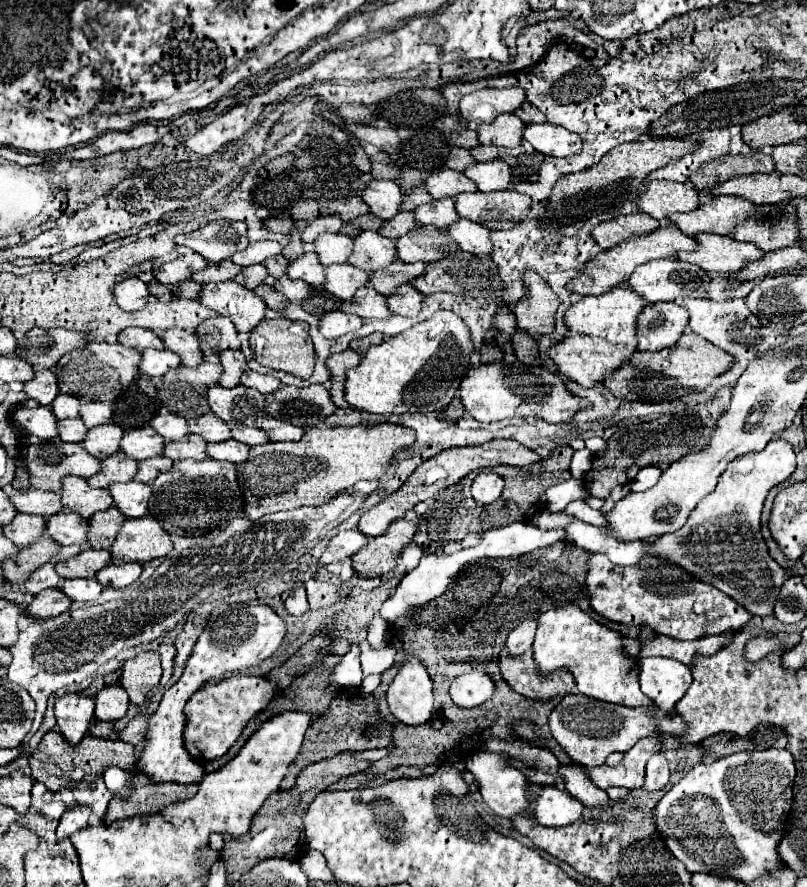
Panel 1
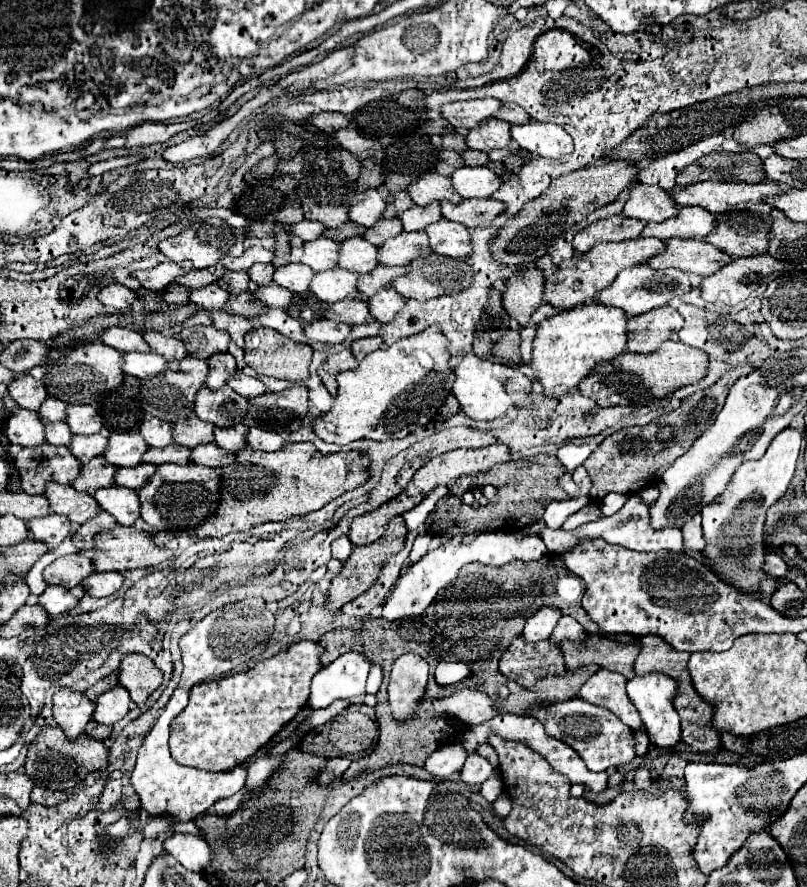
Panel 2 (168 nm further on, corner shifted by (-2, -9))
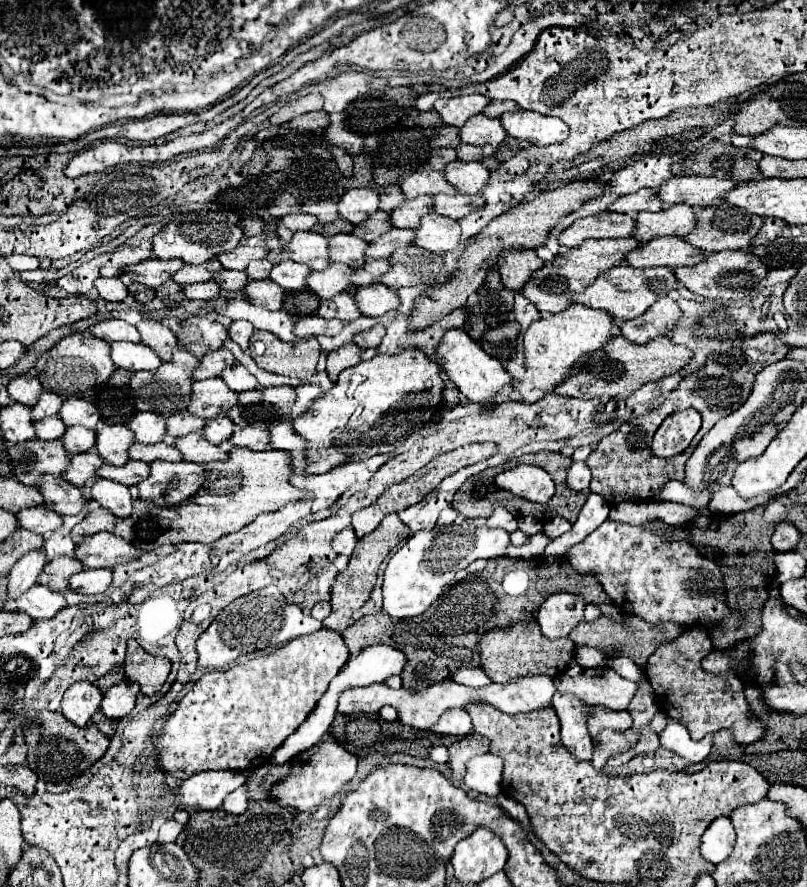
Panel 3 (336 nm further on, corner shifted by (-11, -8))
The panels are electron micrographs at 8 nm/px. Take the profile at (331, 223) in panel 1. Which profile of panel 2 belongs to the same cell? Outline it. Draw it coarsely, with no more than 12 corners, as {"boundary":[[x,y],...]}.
{"boundary":[[304,219],[292,225],[290,245],[318,239],[322,223]]}

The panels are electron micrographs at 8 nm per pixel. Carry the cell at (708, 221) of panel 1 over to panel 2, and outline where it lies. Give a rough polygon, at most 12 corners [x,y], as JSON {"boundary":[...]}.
{"boundary":[[680,207],[674,219],[646,223],[642,237],[704,239],[714,215]]}

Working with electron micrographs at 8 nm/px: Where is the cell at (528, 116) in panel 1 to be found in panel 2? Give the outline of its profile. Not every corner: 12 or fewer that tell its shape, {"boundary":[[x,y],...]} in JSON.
{"boundary":[[506,103],[498,109],[498,119],[510,125],[532,121],[518,105]]}

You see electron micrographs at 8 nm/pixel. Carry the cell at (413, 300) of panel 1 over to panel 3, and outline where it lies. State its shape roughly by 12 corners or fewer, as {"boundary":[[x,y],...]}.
{"boundary":[[375,282],[355,290],[365,316],[383,316],[399,306],[391,288]]}

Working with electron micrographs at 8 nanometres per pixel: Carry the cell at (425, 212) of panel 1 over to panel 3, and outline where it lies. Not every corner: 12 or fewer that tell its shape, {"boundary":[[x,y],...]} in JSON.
{"boundary":[[429,198],[403,202],[391,212],[395,228],[419,228],[433,212]]}

